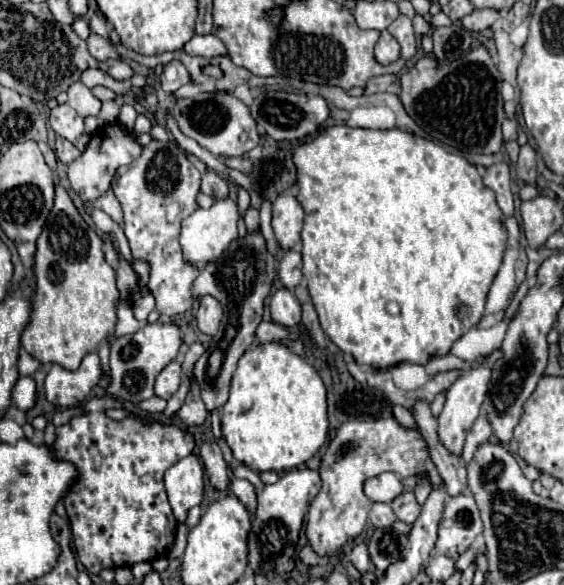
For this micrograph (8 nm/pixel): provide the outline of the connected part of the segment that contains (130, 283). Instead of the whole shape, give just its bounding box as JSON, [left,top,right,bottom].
[103,234,137,296]

